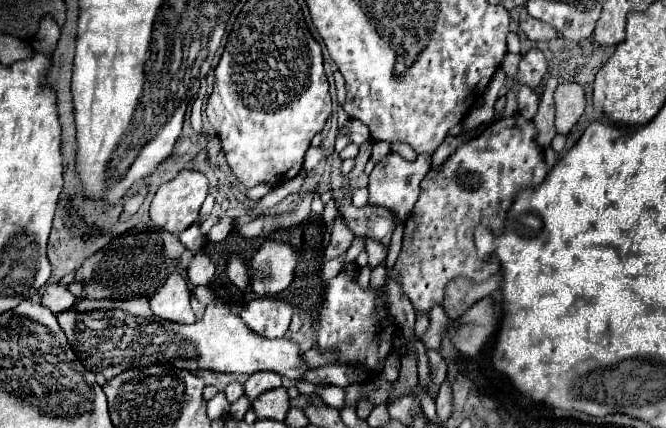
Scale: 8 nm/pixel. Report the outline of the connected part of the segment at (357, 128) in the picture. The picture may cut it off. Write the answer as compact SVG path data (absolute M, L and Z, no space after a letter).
M349 120L347 128L349 128L349 134L351 134L351 142L355 142L355 144L363 144L371 138L369 128L359 120Z

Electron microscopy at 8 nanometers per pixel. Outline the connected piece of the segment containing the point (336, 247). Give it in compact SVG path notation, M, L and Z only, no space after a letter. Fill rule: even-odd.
M341 216L335 218L335 224L333 224L333 232L331 232L331 242L325 250L325 258L331 260L331 258L337 258L341 254L345 254L345 250L351 246L353 242L353 234L349 232L349 228L343 224Z

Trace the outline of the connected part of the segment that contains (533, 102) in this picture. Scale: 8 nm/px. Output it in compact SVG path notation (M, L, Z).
M521 86L517 102L519 102L519 114L523 114L523 118L527 120L533 120L539 108L539 96L529 86Z

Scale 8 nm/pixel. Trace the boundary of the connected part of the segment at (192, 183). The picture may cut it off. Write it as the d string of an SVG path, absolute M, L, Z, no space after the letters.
M181 170L177 178L159 186L151 202L151 220L167 232L179 236L199 218L199 208L209 192L209 182L201 172Z

